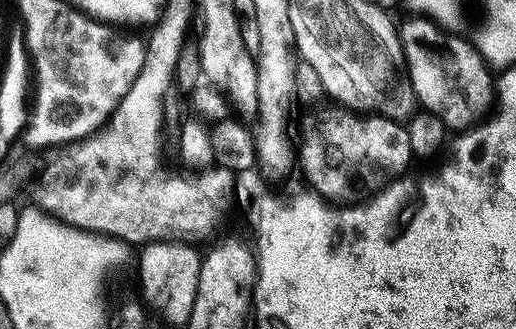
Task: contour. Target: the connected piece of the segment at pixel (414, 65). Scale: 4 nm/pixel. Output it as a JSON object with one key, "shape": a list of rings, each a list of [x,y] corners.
{"shape":[[[425,18],[410,19],[414,20],[401,25],[400,35],[419,105],[436,114],[450,130],[469,130],[486,120],[496,104],[496,80],[486,59],[469,39],[461,40],[454,36],[458,34]]]}

